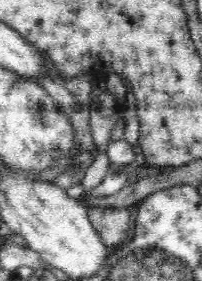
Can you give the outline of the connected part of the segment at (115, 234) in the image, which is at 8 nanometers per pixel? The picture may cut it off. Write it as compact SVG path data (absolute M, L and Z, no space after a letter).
M127 208L91 209L89 219L103 244L110 248L120 246L129 237L129 211Z

